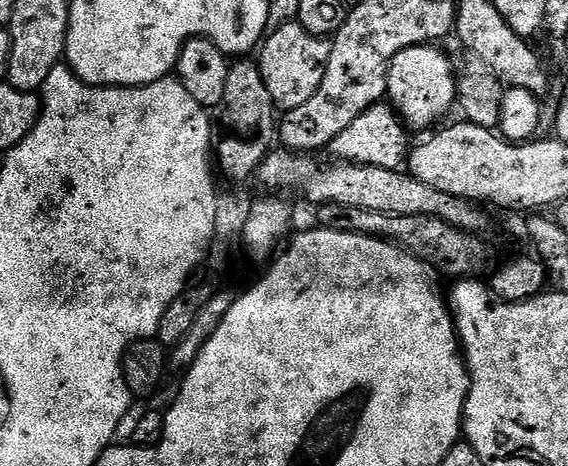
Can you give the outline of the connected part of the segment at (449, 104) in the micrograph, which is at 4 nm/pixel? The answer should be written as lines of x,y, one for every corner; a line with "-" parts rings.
417,44
415,48
398,52
390,63
386,75
386,96
411,129
426,128
436,123
449,108
455,107
458,94
456,68
438,48
441,47

